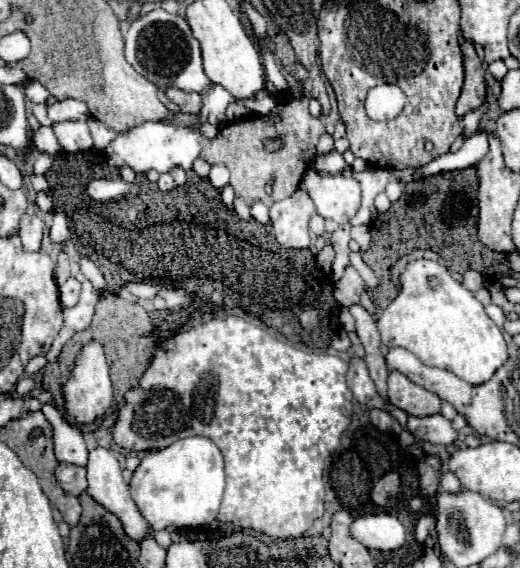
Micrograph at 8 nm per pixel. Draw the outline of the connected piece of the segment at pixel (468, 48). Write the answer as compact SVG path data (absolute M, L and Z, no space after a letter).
M462 40L462 54L464 54L466 78L464 78L462 94L460 94L458 104L456 104L458 116L464 116L466 112L480 108L484 102L484 96L486 96L486 82L484 82L486 70L484 70L482 60L478 58L474 44L470 40Z

